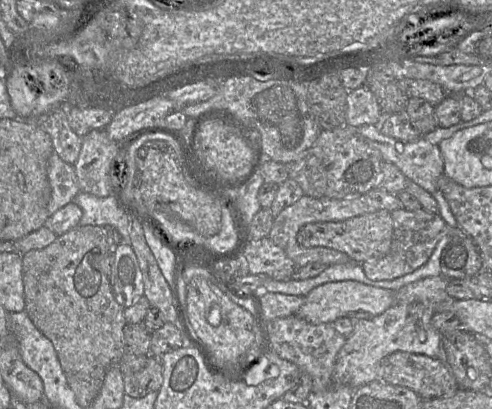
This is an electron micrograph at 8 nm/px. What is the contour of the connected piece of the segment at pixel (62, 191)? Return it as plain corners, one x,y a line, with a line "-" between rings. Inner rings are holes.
52,152
47,162
47,178
51,187
48,215
53,215
73,201
81,190
74,165
64,162
56,152

